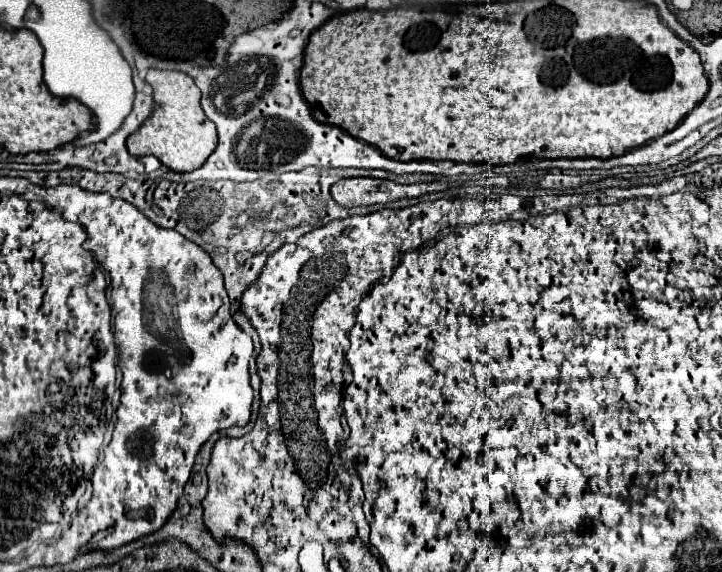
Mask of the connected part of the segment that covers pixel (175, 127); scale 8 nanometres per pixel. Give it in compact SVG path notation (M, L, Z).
M149 69L145 81L153 87L153 99L157 103L151 117L127 139L127 149L133 157L155 155L163 165L173 171L193 171L209 159L209 153L217 147L217 127L201 109L201 91L195 81L181 71Z

